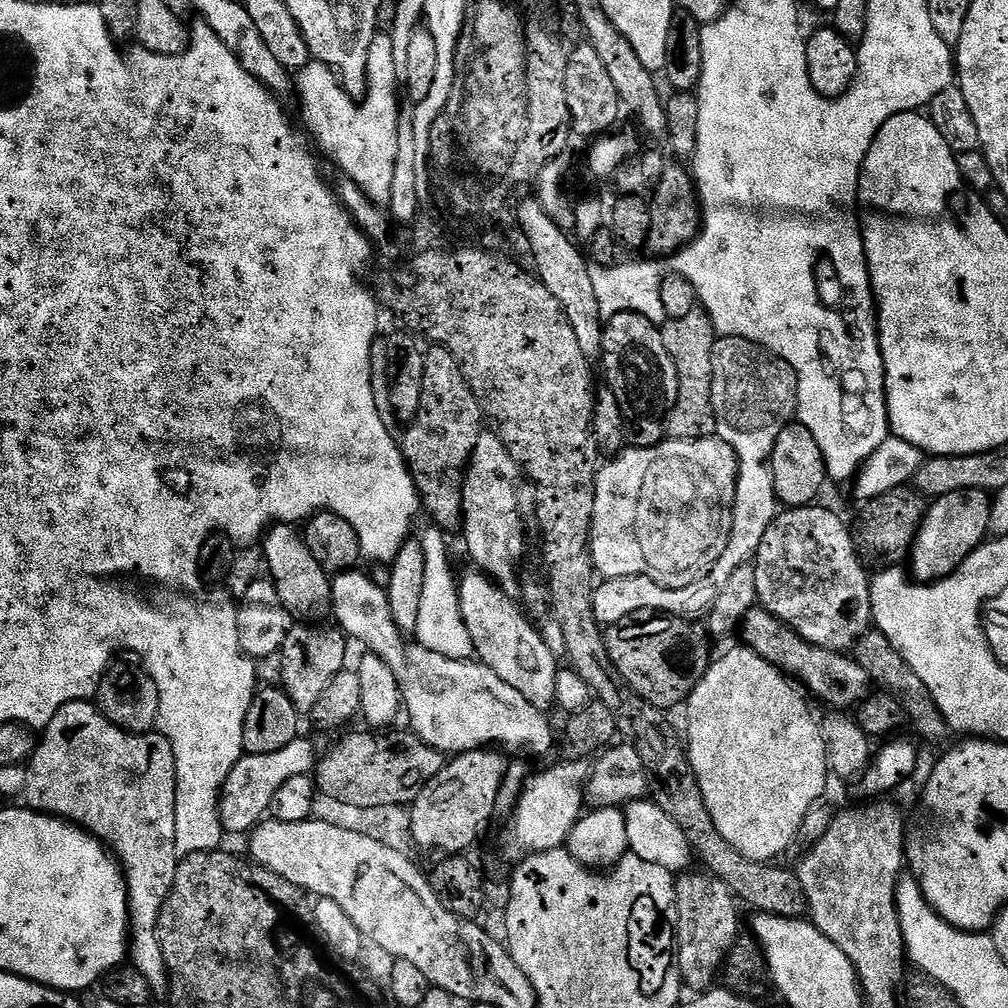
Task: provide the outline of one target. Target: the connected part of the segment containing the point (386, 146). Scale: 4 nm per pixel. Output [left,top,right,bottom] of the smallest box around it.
[294,34,400,206]

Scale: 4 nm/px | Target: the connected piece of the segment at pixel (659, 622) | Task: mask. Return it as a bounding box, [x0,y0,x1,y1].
[604,614,714,710]

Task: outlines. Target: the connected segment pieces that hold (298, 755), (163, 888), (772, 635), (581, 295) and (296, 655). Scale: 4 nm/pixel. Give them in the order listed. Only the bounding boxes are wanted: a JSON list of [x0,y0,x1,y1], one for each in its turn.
[[220,738,318,833],[22,700,178,997],[742,606,870,710],[516,198,604,358],[278,622,349,714]]

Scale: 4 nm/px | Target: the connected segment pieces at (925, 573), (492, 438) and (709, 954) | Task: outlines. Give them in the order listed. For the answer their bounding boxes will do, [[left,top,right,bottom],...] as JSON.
[[911,490,992,584],[464,431,524,586],[676,872,738,994]]

